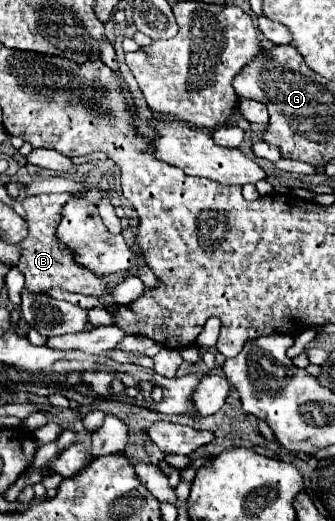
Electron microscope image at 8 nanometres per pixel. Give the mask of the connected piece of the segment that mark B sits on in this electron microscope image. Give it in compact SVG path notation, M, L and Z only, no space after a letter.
M50 193L50 195L34 195L34 197L26 197L22 201L24 209L26 209L26 223L28 223L28 237L20 243L22 247L22 257L18 261L18 269L24 273L26 277L26 287L34 293L44 293L52 287L60 287L66 289L70 293L82 293L82 295L102 295L106 283L102 281L102 277L98 275L90 275L88 271L82 271L82 267L78 267L70 255L66 255L66 247L62 247L56 239L54 239L54 227L58 227L58 219L62 213L64 203L70 197L84 197L84 195L72 195L72 193Z

